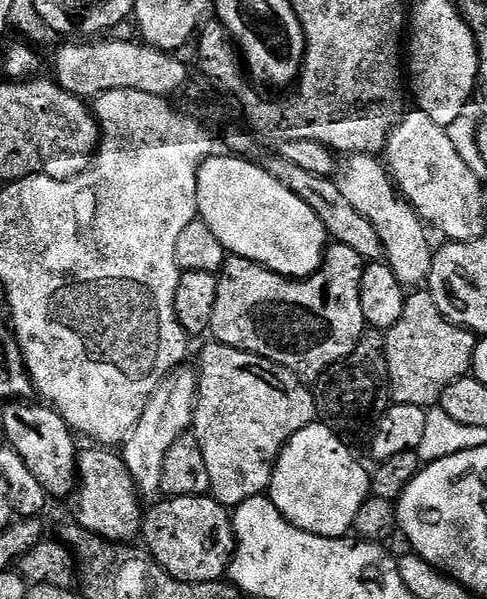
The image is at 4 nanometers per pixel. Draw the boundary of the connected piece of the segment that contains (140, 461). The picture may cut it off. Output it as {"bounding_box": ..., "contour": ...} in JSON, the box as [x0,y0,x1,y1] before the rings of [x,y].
{"bounding_box":[120,376,194,495],"contour":[[[164,376],[158,382],[151,398],[146,401],[145,411],[141,413],[140,420],[123,439],[121,447],[123,450],[120,450],[120,457],[126,470],[134,479],[135,487],[143,495],[159,493],[164,456],[176,439],[183,437],[193,425],[194,396],[191,389],[189,392],[184,382],[171,383],[170,380]]]}

